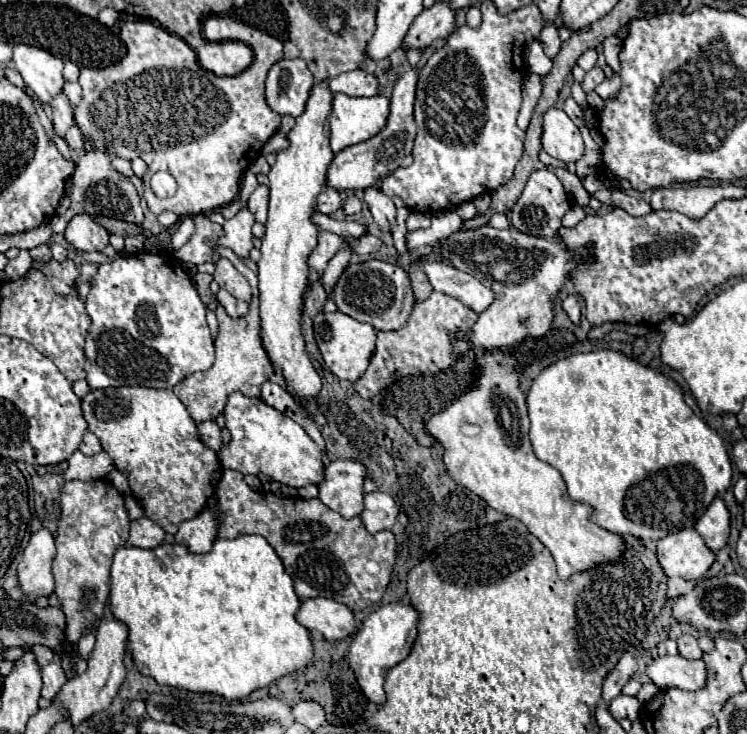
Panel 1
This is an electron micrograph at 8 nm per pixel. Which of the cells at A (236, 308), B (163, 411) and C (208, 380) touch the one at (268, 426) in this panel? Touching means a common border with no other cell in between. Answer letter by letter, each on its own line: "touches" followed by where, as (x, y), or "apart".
A: apart
B: touches (219, 462)
C: touches (238, 392)

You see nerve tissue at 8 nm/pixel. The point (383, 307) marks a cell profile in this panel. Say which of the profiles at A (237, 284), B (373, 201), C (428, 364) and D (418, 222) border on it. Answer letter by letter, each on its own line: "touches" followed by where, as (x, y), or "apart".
A: apart
B: apart
C: touches (403, 324)
D: apart

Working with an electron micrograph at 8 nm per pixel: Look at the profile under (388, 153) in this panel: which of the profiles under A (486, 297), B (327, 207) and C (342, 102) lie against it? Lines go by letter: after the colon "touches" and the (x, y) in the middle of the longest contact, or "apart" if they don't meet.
A: apart
B: touches (333, 187)
C: touches (371, 136)

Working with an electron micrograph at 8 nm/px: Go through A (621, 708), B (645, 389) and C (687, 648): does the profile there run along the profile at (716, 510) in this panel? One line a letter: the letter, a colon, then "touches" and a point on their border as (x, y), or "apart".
A: apart
B: touches (706, 509)
C: apart

